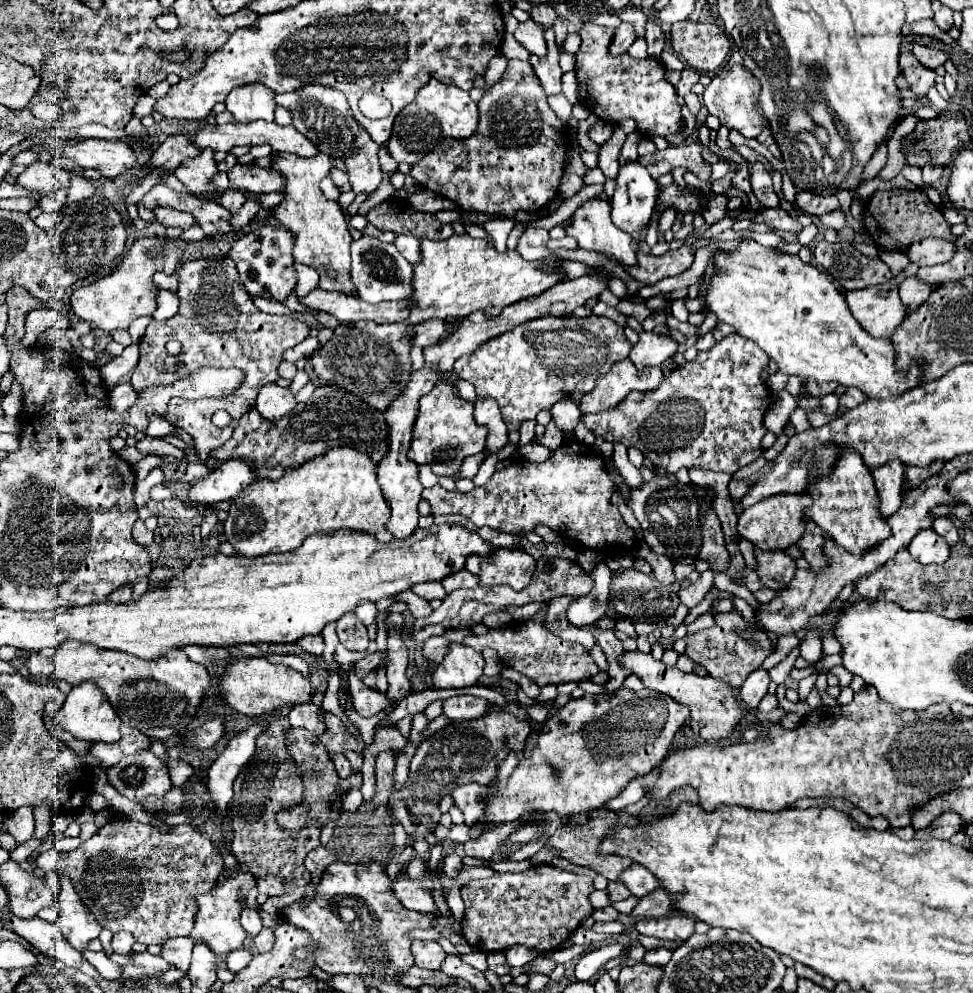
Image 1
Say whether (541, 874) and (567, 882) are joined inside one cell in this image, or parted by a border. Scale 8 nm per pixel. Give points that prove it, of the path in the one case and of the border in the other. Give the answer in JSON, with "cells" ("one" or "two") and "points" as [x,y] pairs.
{"cells":"one","points":[[553,877]]}

